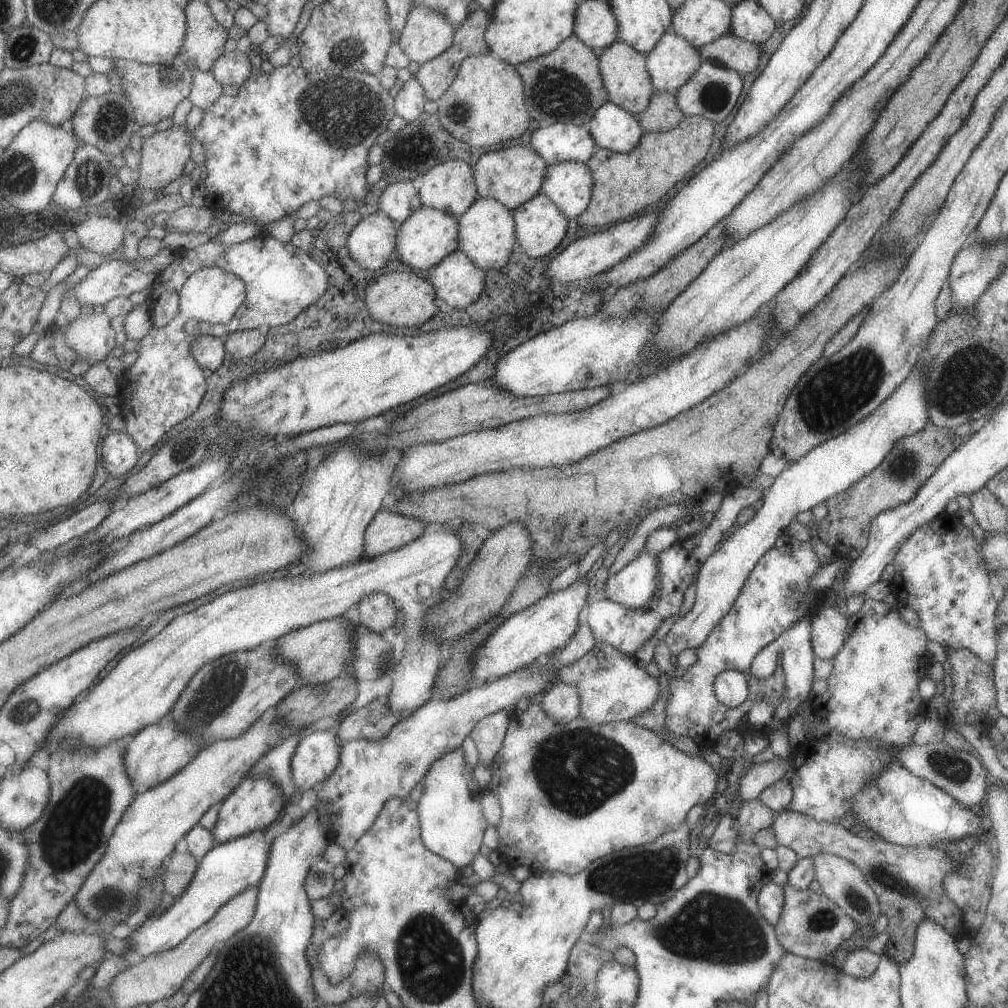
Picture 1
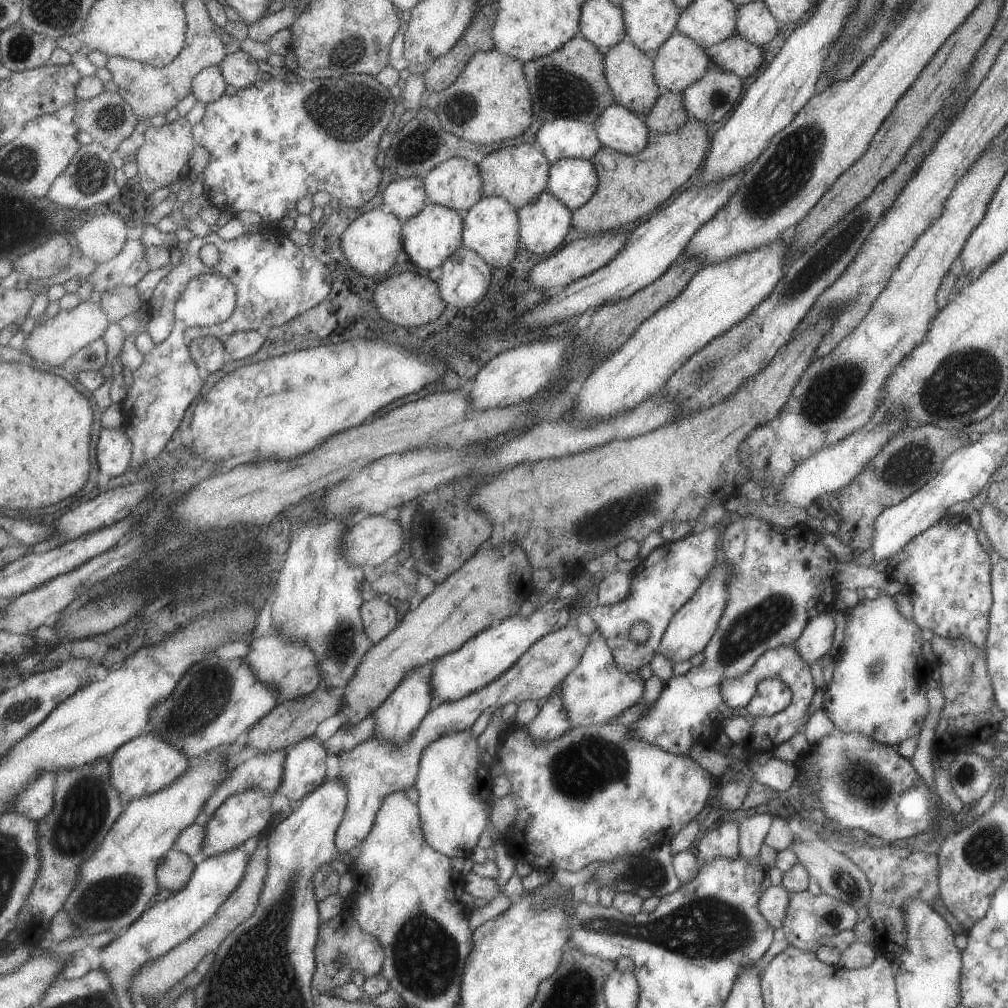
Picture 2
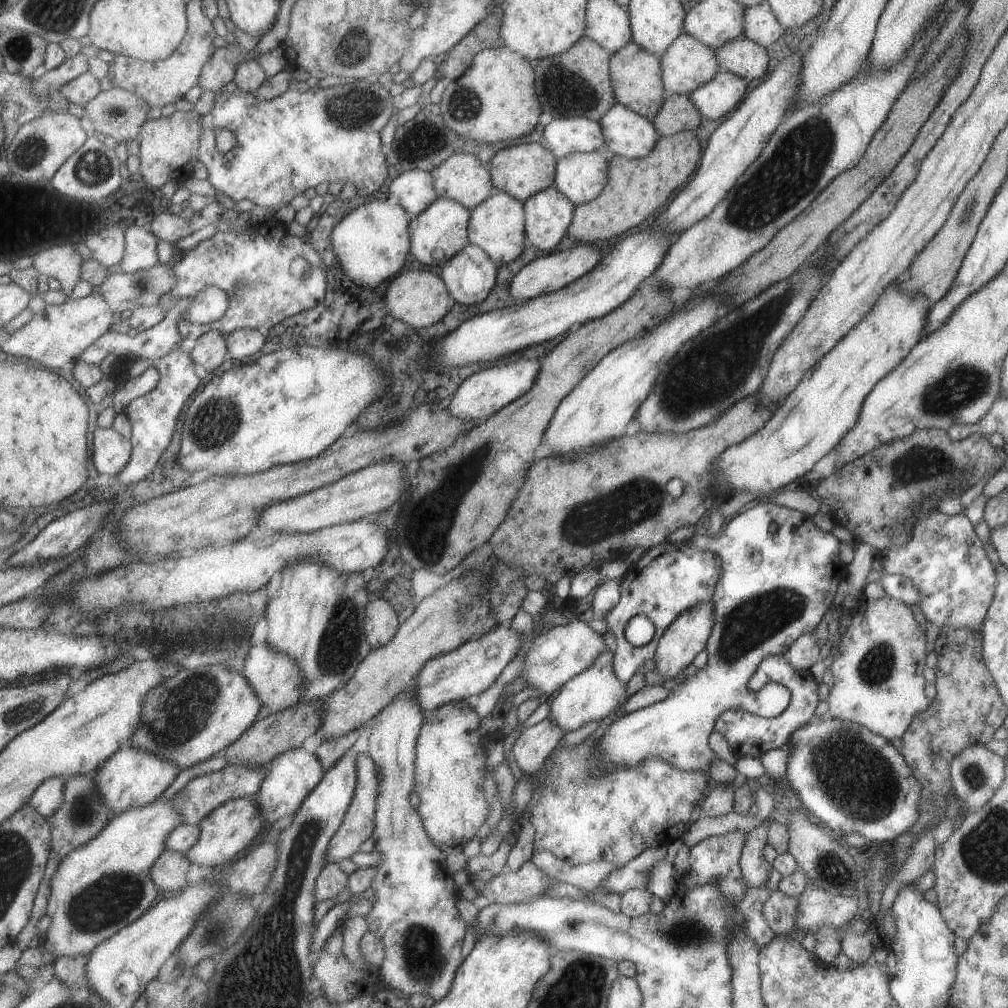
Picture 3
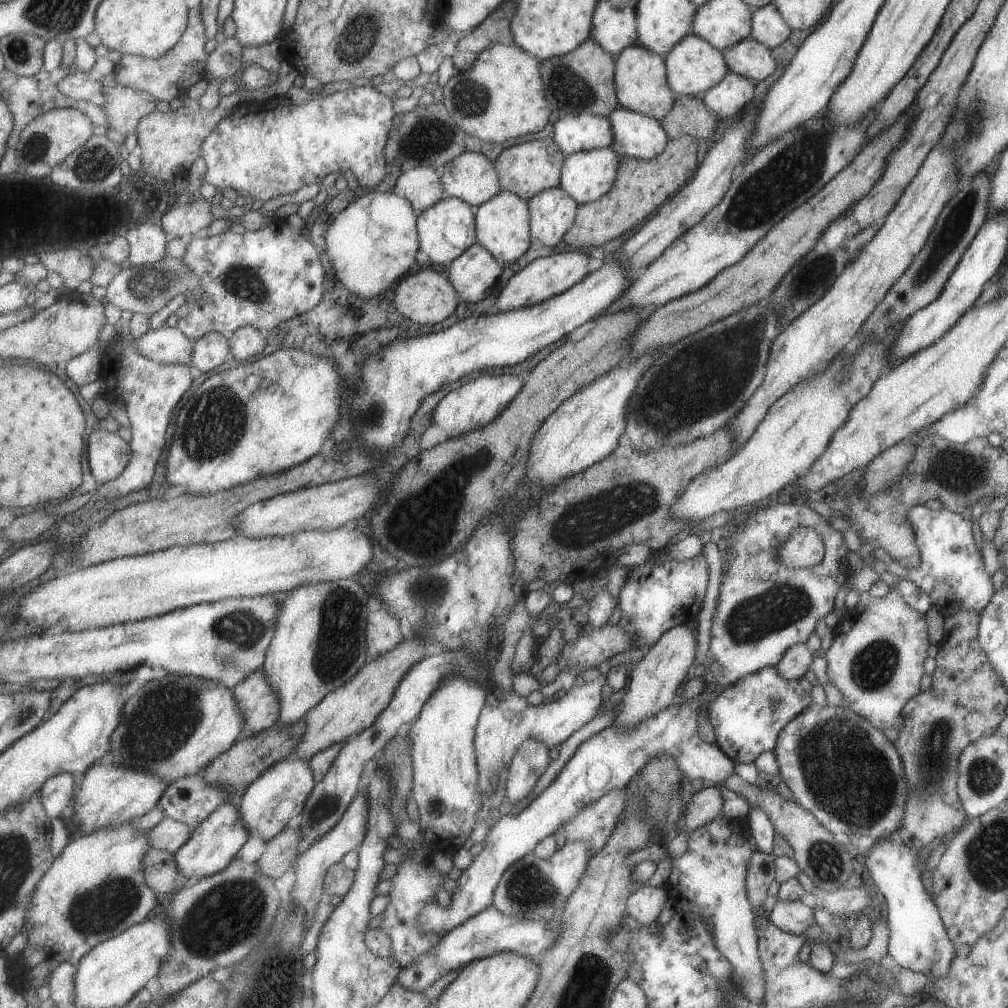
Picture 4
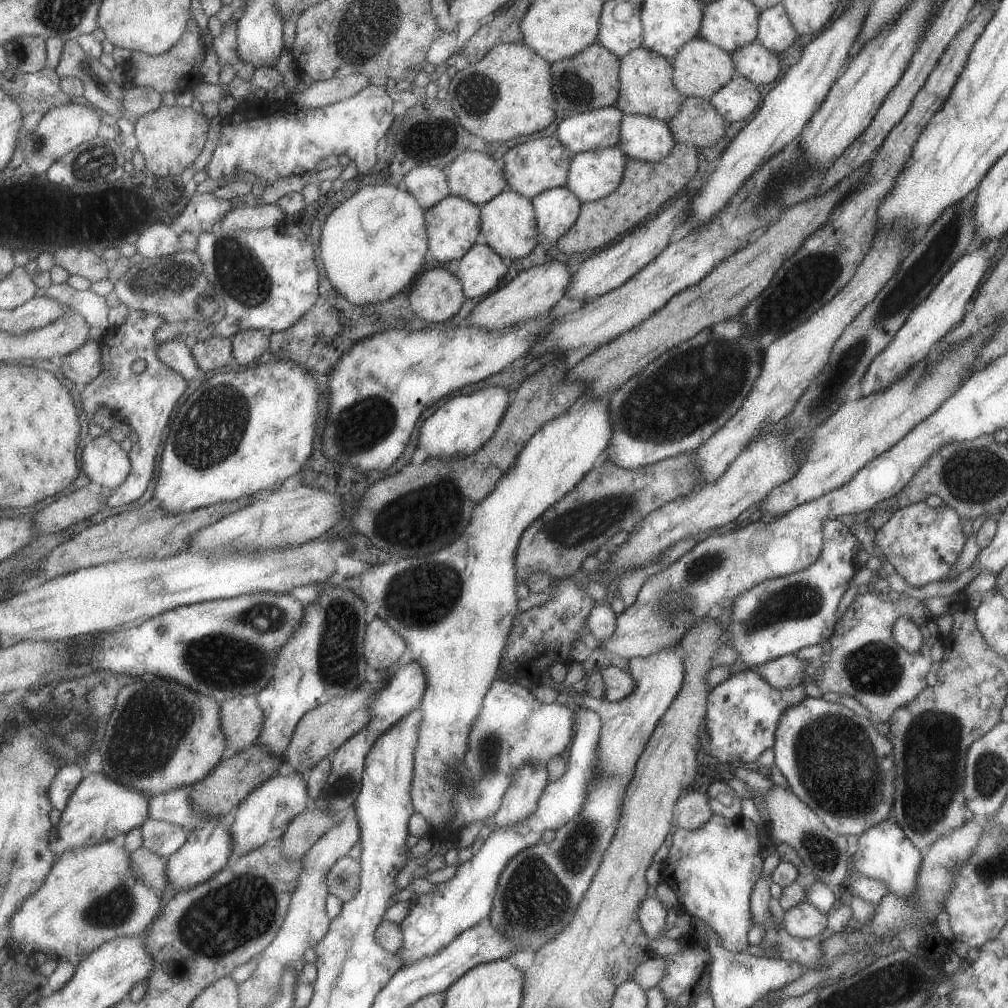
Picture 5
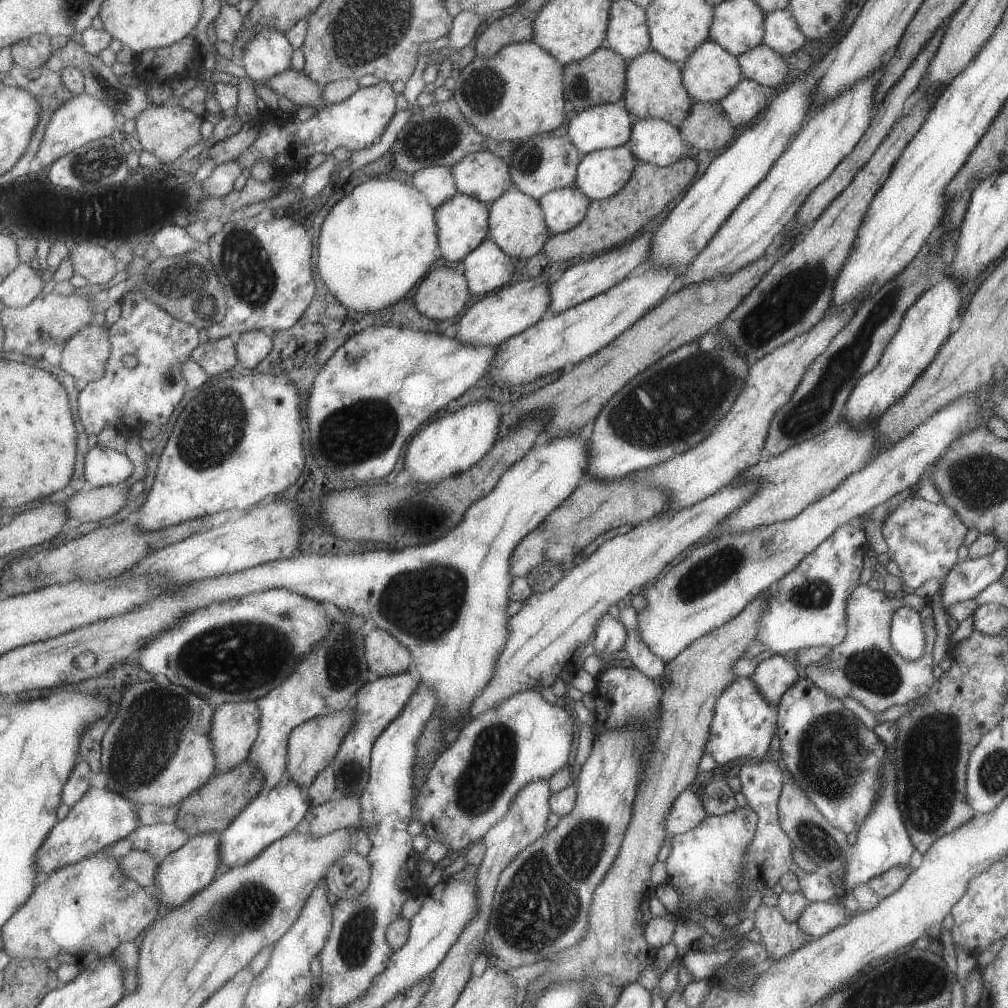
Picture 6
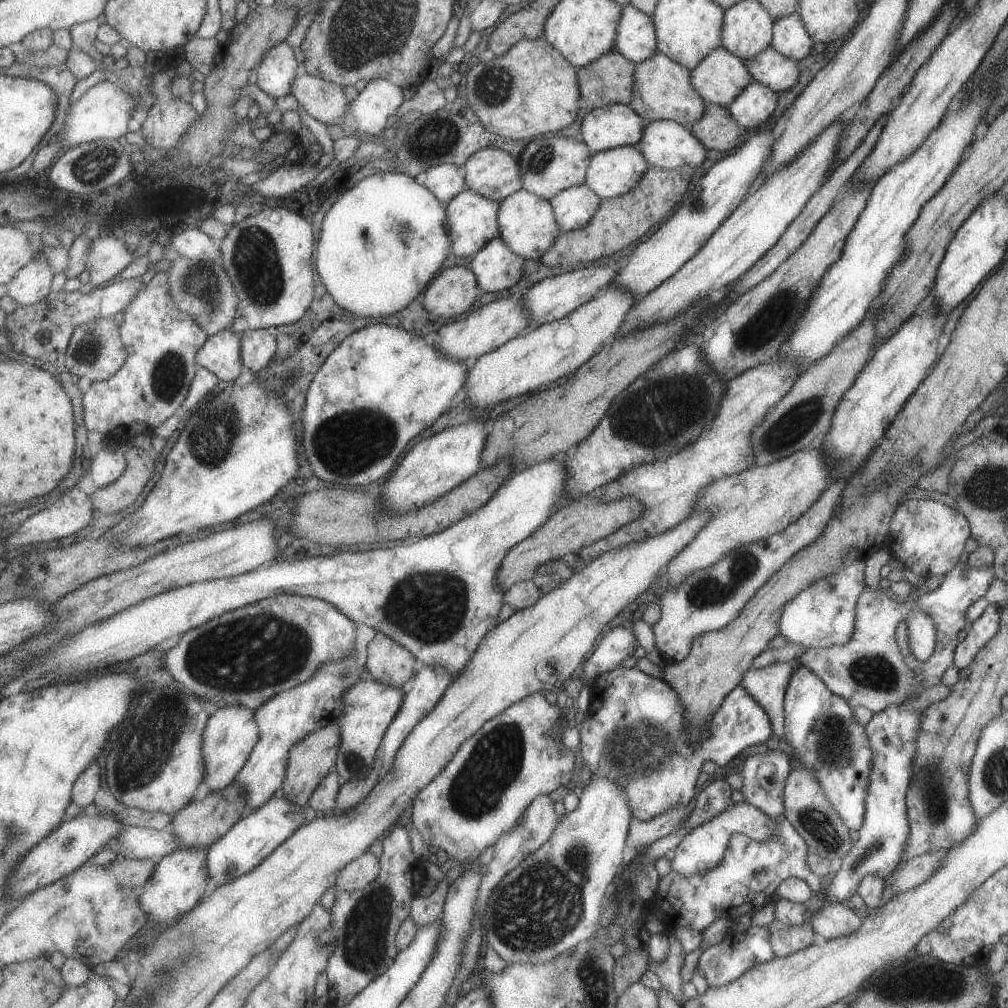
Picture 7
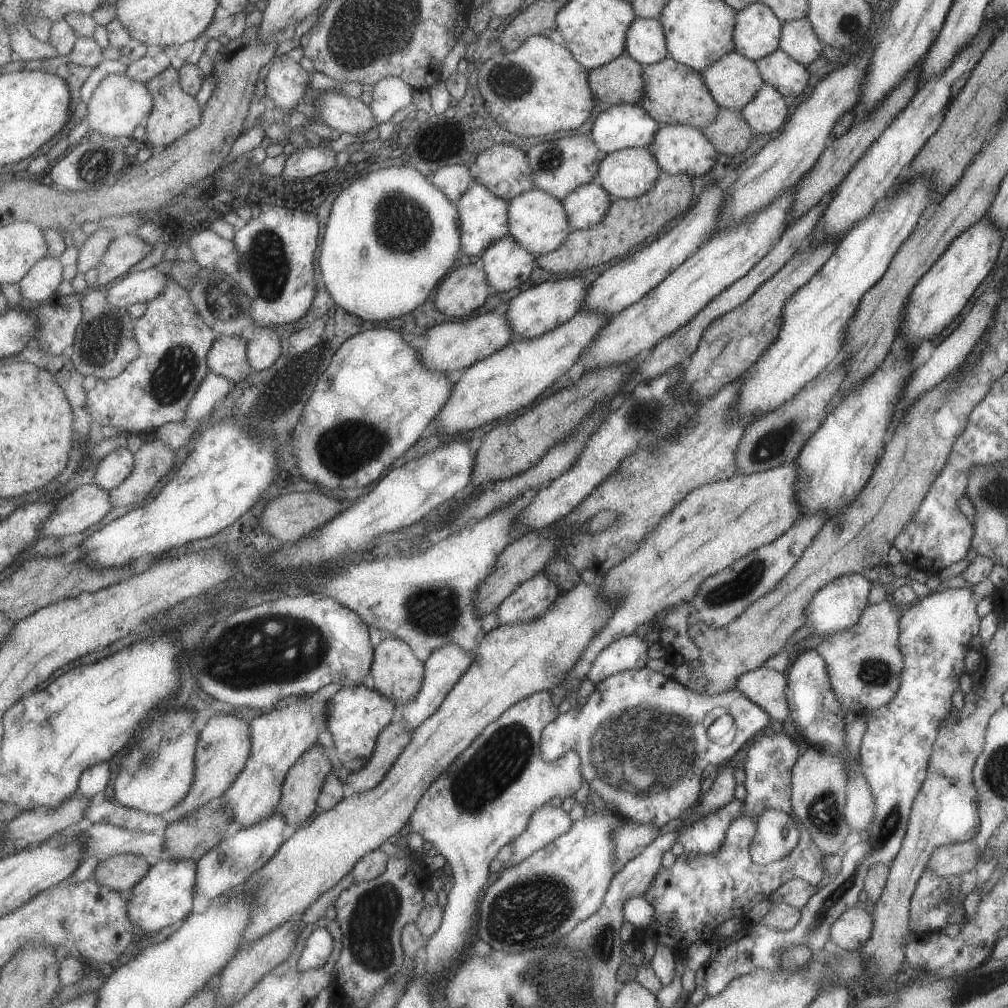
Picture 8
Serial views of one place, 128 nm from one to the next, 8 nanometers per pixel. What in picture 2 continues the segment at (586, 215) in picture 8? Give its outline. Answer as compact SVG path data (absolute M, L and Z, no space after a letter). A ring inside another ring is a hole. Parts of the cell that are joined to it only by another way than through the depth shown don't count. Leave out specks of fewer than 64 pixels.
M547 190L518 213L523 246L534 254L551 254L567 238L575 212Z

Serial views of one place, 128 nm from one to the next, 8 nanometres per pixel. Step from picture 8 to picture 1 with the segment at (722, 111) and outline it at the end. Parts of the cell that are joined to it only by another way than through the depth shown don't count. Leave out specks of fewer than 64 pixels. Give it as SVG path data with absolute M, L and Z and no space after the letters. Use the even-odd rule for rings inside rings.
M654 90L648 108L636 118L645 131L670 131L676 127L684 114L678 108L674 94L669 91Z

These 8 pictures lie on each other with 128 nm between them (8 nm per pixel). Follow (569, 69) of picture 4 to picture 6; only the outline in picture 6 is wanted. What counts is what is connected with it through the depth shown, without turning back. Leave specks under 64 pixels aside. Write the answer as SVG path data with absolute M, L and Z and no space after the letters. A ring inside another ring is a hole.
M607 46L597 49L581 62L566 65L565 96L579 113L595 105L621 101L626 88L627 62Z

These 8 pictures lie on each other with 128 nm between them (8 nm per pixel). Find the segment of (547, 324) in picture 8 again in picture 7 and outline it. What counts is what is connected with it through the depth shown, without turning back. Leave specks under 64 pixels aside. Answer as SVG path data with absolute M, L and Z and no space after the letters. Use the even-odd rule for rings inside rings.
M613 262L609 266L593 266L587 265L582 270L574 270L554 277L548 277L535 283L522 296L524 299L524 307L528 310L530 322L535 322L538 326L552 323L553 321L569 316L574 310L583 306L591 298L597 296L607 286L609 286L614 274L621 266L621 262Z

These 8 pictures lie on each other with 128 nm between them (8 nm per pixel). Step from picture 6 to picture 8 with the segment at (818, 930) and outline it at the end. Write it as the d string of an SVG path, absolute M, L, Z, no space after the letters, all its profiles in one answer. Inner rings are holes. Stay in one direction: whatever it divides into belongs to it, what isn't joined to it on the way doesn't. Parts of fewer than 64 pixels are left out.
M868 905L848 908L835 919L830 928L830 939L838 951L853 953L860 949L872 933L873 917Z

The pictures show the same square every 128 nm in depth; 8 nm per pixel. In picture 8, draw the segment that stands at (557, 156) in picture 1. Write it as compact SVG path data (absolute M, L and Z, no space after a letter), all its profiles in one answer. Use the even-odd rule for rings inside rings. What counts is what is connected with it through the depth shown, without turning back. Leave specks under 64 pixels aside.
M621 103L601 110L587 138L596 143L601 155L606 155L631 147L648 147L658 126L644 107Z

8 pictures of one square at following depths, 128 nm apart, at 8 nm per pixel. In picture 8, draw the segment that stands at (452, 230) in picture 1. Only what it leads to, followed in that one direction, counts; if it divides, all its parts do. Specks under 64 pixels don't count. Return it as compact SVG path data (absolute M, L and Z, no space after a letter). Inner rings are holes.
M471 183L457 205L462 226L462 253L483 255L493 243L510 234L510 202L497 196L483 183Z

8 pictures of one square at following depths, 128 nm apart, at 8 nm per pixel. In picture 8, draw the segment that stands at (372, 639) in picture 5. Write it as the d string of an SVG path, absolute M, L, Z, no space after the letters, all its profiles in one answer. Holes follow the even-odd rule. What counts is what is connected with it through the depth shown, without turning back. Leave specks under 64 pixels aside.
M397 636L385 638L379 646L376 647L375 662L372 666L372 676L374 680L374 689L385 695L396 704L400 711L403 706L408 705L424 687L425 663L417 658L411 645Z

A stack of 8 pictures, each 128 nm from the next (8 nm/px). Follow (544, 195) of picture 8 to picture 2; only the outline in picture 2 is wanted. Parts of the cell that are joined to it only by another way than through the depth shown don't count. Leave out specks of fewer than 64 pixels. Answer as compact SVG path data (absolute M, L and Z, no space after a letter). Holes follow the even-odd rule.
M483 197L464 213L464 245L480 254L493 269L509 266L523 247L518 209L503 197Z

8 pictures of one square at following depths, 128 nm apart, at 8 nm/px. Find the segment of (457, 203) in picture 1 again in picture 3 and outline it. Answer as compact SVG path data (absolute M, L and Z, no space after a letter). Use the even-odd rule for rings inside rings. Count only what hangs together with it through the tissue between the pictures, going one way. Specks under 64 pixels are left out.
M471 153L451 156L432 173L439 197L461 202L470 210L497 192L490 167Z

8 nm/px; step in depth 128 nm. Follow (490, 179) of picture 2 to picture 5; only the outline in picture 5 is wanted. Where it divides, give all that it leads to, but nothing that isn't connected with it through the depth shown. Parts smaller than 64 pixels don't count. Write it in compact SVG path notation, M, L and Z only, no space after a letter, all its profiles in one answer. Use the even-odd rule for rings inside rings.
M539 134L530 141L513 147L502 161L505 176L508 178L509 189L534 199L548 190L567 187L575 155L556 135L543 138Z

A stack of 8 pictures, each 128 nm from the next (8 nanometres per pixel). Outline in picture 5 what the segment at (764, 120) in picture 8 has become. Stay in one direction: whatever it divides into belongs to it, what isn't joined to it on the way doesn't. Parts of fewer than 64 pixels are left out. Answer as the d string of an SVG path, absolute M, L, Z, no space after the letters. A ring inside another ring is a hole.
M734 74L717 92L710 96L709 102L724 118L725 123L745 120L759 106L759 88L754 82Z

